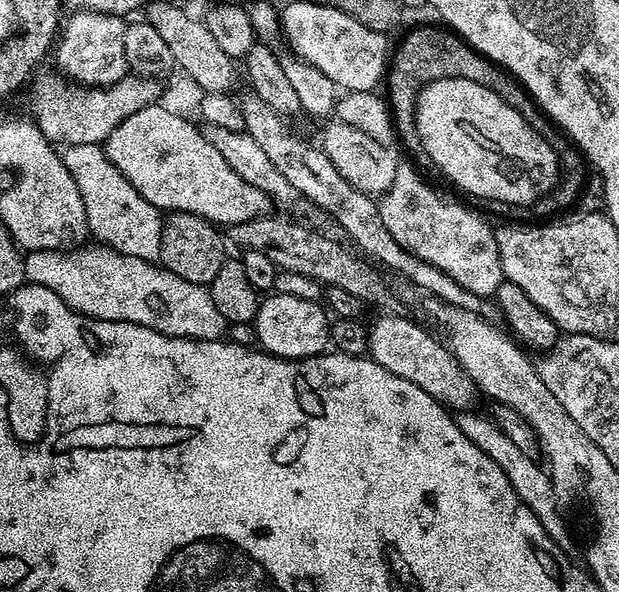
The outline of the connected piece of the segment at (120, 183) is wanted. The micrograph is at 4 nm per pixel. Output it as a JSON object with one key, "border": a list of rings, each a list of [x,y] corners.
{"border":[[[99,144],[69,145],[63,151],[63,164],[70,172],[86,208],[91,235],[128,257],[157,261],[161,252],[163,217],[161,211],[142,197],[121,171],[110,163]]]}

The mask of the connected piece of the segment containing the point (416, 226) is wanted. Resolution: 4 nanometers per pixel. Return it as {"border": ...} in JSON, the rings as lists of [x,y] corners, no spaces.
{"border":[[[402,162],[394,174],[394,182],[379,197],[382,222],[386,222],[390,238],[422,262],[430,262],[430,266],[438,266],[438,270],[450,274],[458,286],[474,295],[495,297],[505,279],[493,225],[488,225],[479,211],[471,212],[466,205],[443,196],[424,179],[411,163]]]}

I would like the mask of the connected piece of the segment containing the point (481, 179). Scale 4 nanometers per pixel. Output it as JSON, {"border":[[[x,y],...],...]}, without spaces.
{"border":[[[442,78],[430,82],[416,100],[416,129],[433,169],[437,168],[450,183],[476,196],[477,201],[491,200],[493,205],[518,204],[532,206],[541,196],[555,189],[562,175],[562,160],[557,149],[536,129],[528,124],[514,106],[502,102],[494,90],[478,86],[466,78]]]}

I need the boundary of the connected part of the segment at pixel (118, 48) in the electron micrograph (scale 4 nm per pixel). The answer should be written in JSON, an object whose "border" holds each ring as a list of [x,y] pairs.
{"border":[[[73,11],[67,17],[54,48],[59,71],[81,86],[107,86],[129,75],[126,58],[126,24],[119,15],[91,11]]]}

